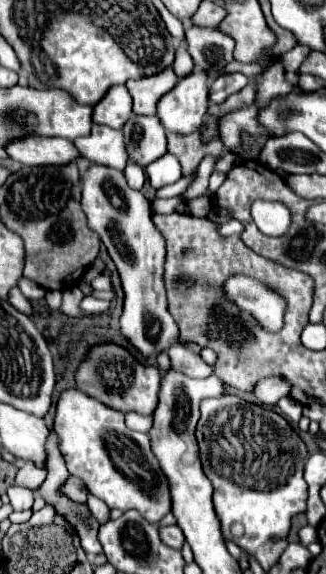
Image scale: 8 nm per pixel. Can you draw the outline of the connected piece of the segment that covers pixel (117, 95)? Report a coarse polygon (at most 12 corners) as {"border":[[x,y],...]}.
{"border":[[115,85],[93,107],[93,123],[121,129],[131,117],[131,95]]}

